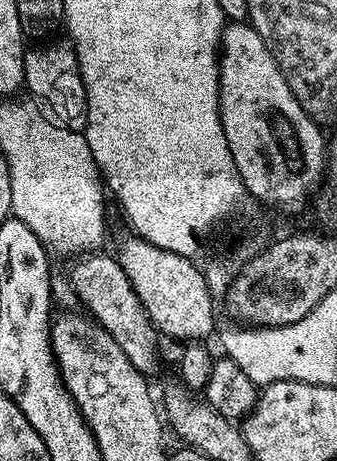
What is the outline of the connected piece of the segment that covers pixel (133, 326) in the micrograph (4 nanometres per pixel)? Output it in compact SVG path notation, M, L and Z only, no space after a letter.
M85 254L75 261L72 273L66 276L72 286L76 299L82 305L85 304L87 315L100 324L114 342L118 342L122 354L130 358L134 370L141 372L145 378L152 378L152 375L160 368L160 342L162 336L152 324L151 318L147 316L130 278L119 264L117 257L100 256L104 254Z

